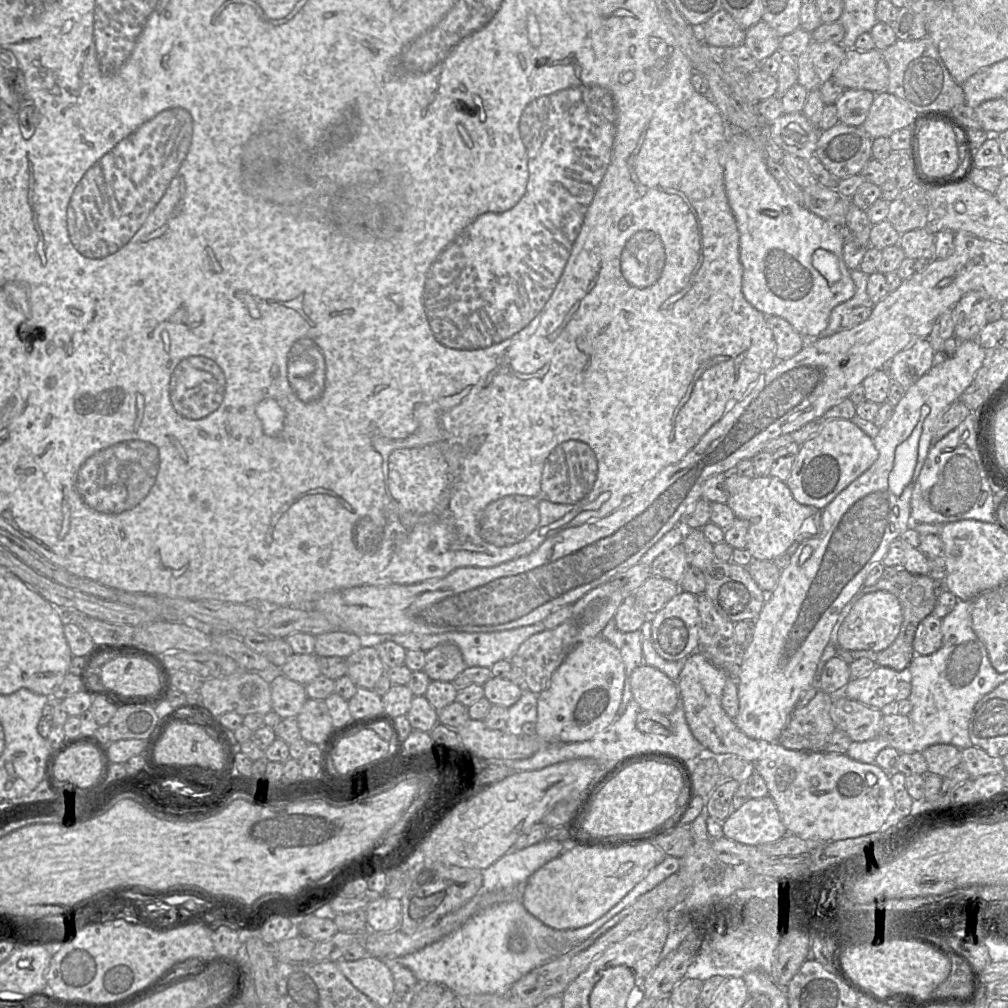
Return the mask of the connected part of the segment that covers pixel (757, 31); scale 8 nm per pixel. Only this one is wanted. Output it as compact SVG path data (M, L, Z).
M763 20L746 30L745 46L757 62L761 63L780 48L780 37Z

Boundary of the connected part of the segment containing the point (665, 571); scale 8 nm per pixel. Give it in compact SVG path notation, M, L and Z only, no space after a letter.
M683 543L660 554L651 564L652 576L670 580L680 586L685 571L690 566Z

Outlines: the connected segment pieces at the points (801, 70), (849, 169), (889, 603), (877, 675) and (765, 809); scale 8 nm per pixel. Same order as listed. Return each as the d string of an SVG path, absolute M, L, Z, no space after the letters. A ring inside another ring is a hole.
M812 41L797 57L797 83L808 91L820 89L832 78L845 53L846 49L837 43Z
M839 122L820 131L814 154L832 175L841 180L861 173L872 159L872 141L862 126Z
M887 591L863 595L851 608L838 631L838 642L846 650L872 650L881 652L897 638L903 623L899 599Z
M876 666L860 678L852 678L841 694L868 707L879 709L883 715L895 708L899 683L905 673L884 666Z
M769 795L748 799L725 819L722 828L724 837L752 846L775 842L788 831Z

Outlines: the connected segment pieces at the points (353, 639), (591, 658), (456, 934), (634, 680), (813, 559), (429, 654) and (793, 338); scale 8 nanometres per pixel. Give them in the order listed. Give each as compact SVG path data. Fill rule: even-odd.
M333 630L315 637L314 654L318 657L347 658L366 644L365 639L344 630Z
M601 635L587 639L579 643L570 651L570 653L567 655L562 664L553 673L547 687L540 694L538 694L537 720L535 722L536 734L541 738L543 738L546 742L574 743L585 741L592 738L595 734L605 729L616 719L617 711L622 701L624 686L625 686L625 666L620 651L613 644L608 642Z
M666 856L659 864L652 868L649 873L628 893L621 901L611 908L602 917L593 923L576 929L557 930L545 925L533 916L524 907L521 900L512 900L493 905L490 908L474 915L457 930L442 937L440 940L429 944L414 953L396 958L397 961L411 970L420 983L438 983L446 986L455 994L503 994L525 974L538 968L545 963L567 953L569 950L588 939L594 932L606 922L620 913L623 909L633 904L641 895L652 890L670 875L677 873L681 868L681 860L674 856ZM512 937L523 937L526 948L519 953L509 949Z
M641 664L630 676L633 699L641 710L668 716L679 702L677 682L659 669Z
M965 340L952 358L938 358L932 368L906 390L894 407L890 419L879 428L878 435L873 439L878 459L822 510L821 532L814 538L803 541L791 557L789 565L781 570L776 588L772 593L767 593L763 609L754 620L753 639L742 651L738 681L739 712L734 721L748 737L778 742L800 696L816 684L818 663L842 609L865 587L864 581L868 573L874 565L883 561L892 541L912 527L911 496L928 452L934 444L939 418L973 383L985 355L986 350L978 340Z
M439 644L426 652L424 672L431 681L452 682L466 668L460 650L454 644Z
M767 316L766 323L774 335L777 361L796 355L803 349L808 340L808 338L799 334L787 320L780 316Z

